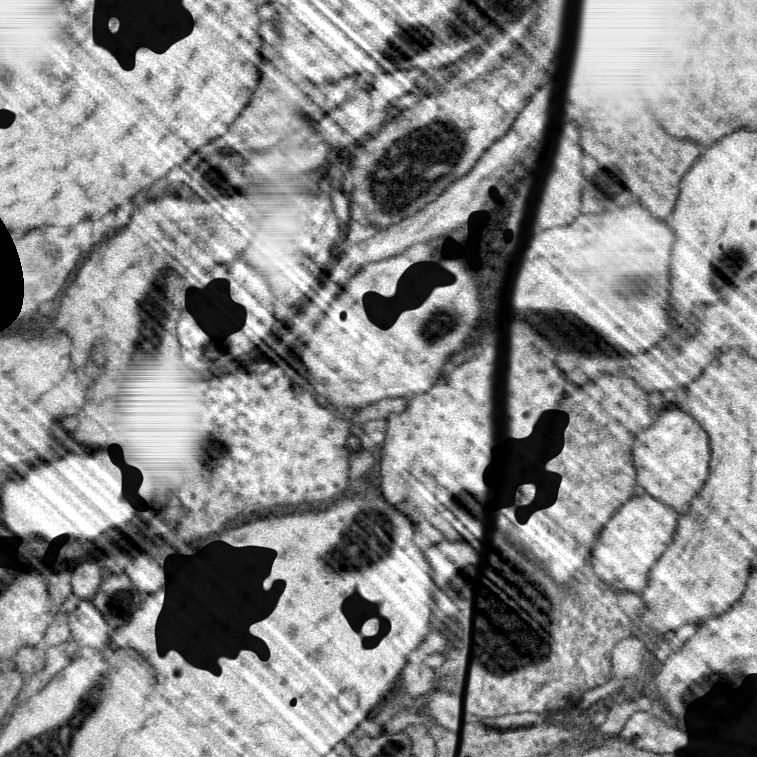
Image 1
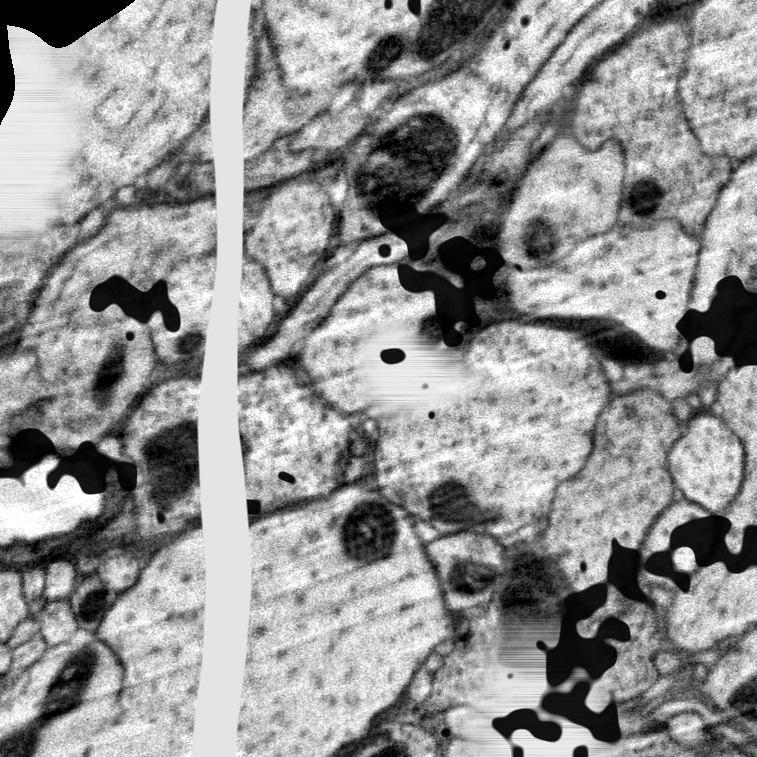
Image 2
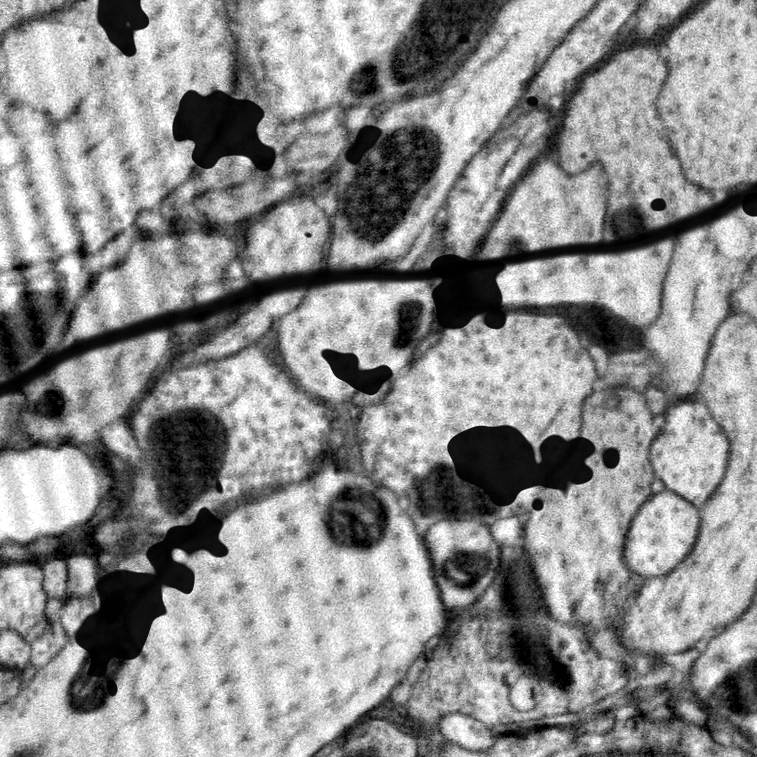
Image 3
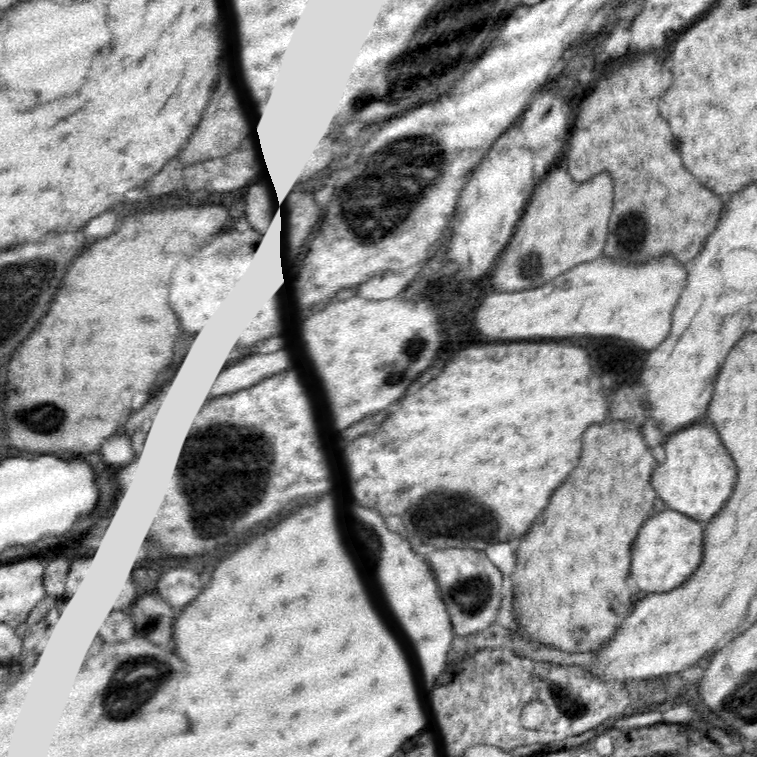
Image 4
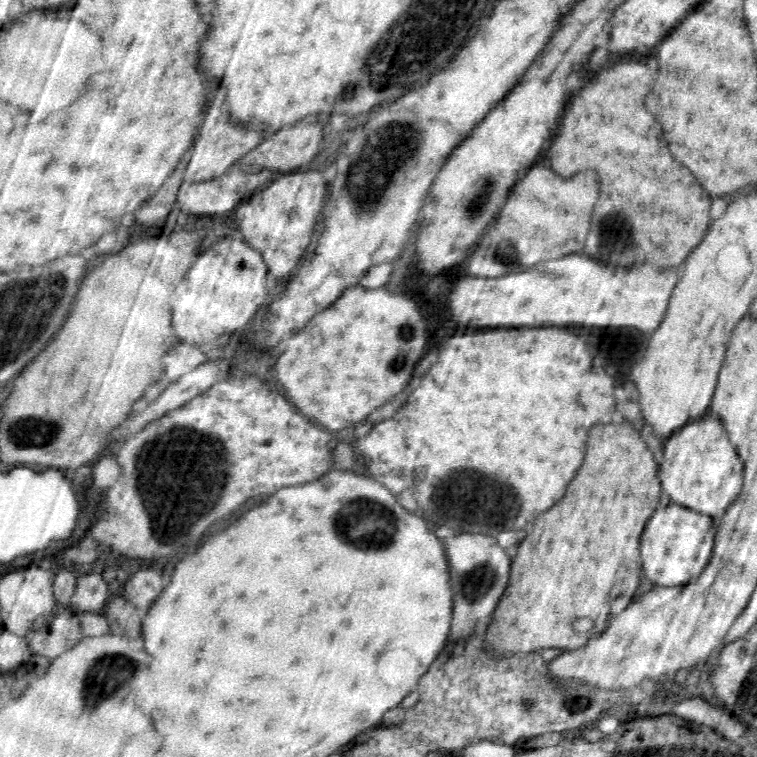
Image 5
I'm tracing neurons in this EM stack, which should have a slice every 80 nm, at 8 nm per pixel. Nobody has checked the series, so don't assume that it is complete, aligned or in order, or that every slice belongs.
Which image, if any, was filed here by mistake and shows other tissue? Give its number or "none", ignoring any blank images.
none

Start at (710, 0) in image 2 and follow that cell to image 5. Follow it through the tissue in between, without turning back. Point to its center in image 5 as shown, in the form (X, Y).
(708, 97)

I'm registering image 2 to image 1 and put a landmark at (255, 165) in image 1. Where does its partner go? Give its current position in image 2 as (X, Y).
(256, 163)

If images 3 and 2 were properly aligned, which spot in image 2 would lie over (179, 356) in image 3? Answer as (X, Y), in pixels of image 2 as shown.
(165, 376)

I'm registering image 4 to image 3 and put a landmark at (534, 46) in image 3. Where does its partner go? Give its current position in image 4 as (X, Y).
(542, 50)

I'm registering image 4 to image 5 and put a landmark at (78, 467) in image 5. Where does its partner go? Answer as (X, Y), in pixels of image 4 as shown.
(78, 457)

